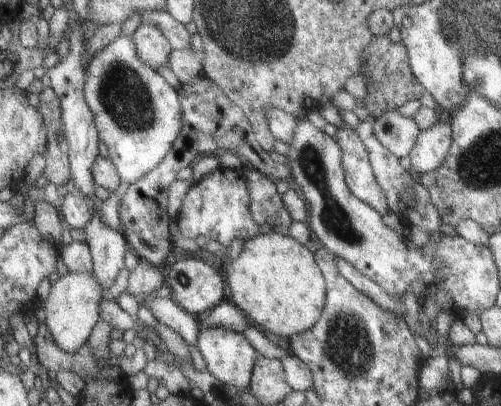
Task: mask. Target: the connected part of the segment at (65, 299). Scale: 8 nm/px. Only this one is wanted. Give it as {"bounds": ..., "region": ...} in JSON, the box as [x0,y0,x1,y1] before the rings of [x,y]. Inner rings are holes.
{"bounds":[40,272,107,352],"region":[[[94,272],[71,273],[60,277],[51,285],[45,302],[40,303],[45,309],[45,324],[56,343],[67,352],[77,352],[87,343],[97,322],[101,322],[102,303],[107,296],[104,286]]]}

